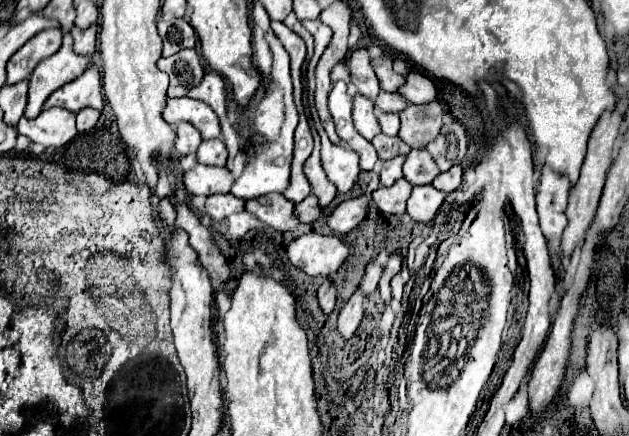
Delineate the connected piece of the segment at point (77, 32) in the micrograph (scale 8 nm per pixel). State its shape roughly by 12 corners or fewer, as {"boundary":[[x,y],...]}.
{"boundary":[[98,26],[74,28],[74,52],[92,56]]}

